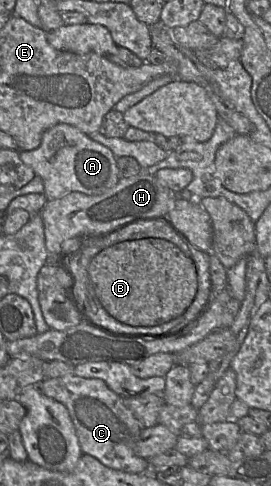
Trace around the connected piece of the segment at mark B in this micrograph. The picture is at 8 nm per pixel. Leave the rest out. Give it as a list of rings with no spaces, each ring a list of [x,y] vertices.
[[[161,238],[123,241],[103,249],[90,261],[88,275],[104,309],[134,327],[157,326],[178,318],[191,305],[198,288],[193,260]]]

